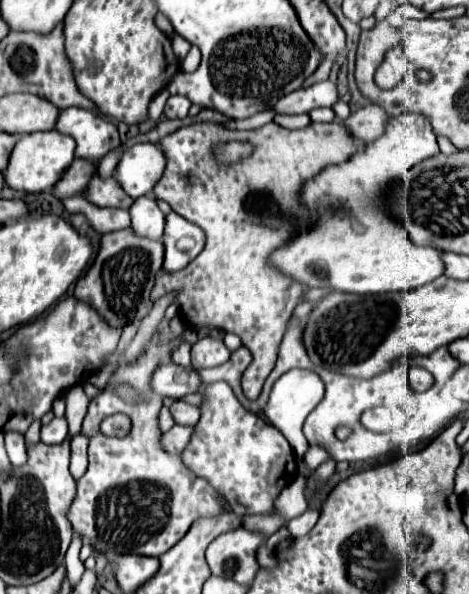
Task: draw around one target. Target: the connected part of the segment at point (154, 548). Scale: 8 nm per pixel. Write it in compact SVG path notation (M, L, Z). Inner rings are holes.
M182 321L182 327L184 327L184 333L178 339L160 343L160 331L162 331L162 325L160 325L160 329L152 335L150 343L146 345L144 353L140 353L140 357L134 363L122 363L116 369L116 373L110 377L108 385L100 391L100 395L96 395L88 405L88 413L82 423L82 433L90 435L90 447L88 447L90 463L88 463L86 473L76 481L76 497L68 509L68 517L70 517L74 531L82 533L84 539L88 539L96 551L160 557L162 553L172 549L176 545L176 541L180 541L190 531L190 525L194 521L198 521L202 517L218 517L222 511L226 511L226 499L222 499L222 495L206 479L194 477L194 473L190 473L190 469L186 469L186 465L182 465L182 459L178 453L166 453L166 449L162 449L162 443L160 443L162 431L158 425L158 413L162 409L162 397L158 397L158 393L150 391L150 377L154 375L154 369L158 369L158 365L166 363L182 343L196 343L198 339L206 337L210 331L216 329L212 325L190 327L190 325L186 325L186 321ZM118 385L132 387L138 393L138 401L128 403L126 399L122 399L116 393ZM110 413L130 415L132 433L128 437L124 437L124 439L104 437L98 431L100 421L104 417L108 417Z

